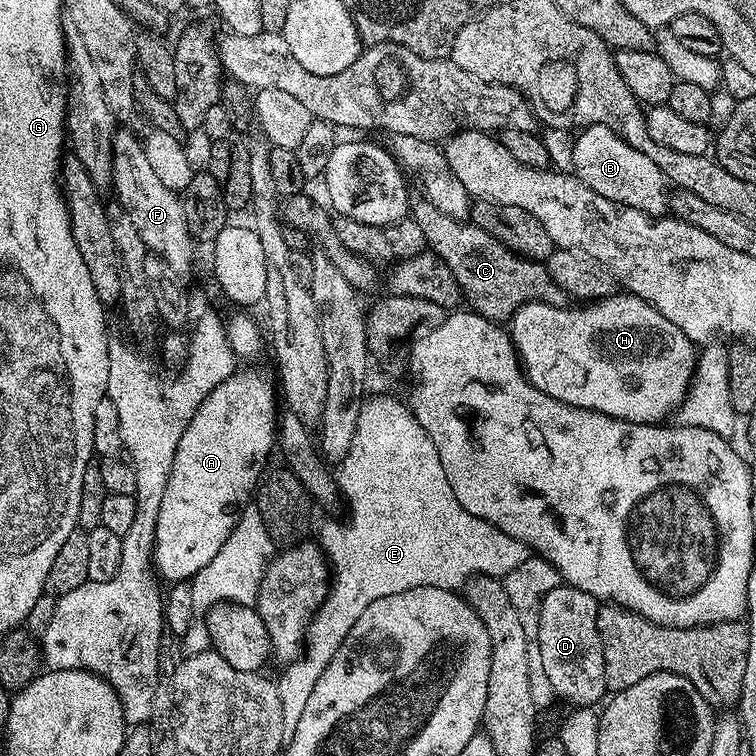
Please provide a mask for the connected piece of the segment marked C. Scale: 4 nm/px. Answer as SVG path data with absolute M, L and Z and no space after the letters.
M421 194L408 197L410 219L422 226L425 245L446 266L450 266L450 274L460 287L460 295L469 300L471 307L488 320L507 321L523 304L541 300L543 304L565 307L569 296L562 286L554 282L548 273L547 263L539 260L525 260L517 252L510 251L498 238L486 234L478 225L461 222L459 219L440 213L433 202Z

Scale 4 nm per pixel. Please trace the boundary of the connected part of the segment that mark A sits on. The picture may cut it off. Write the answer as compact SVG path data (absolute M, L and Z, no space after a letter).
M252 366L245 368L248 368L245 372L236 370L230 378L214 386L214 390L210 390L208 397L198 406L194 418L190 418L190 426L182 430L178 450L174 454L174 466L170 470L170 478L164 483L162 502L158 506L156 541L152 547L152 563L165 581L191 581L198 570L202 570L202 566L206 566L210 558L222 550L226 538L230 538L236 528L237 519L245 507L243 504L253 499L268 455L277 447L277 385L273 381L271 384L262 373L255 372Z

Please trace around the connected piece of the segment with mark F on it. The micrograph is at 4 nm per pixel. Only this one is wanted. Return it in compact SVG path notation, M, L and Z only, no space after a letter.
M120 130L113 138L112 184L114 189L116 188L117 198L120 199L117 200L119 207L123 208L124 213L130 218L134 230L138 230L142 242L146 242L148 249L155 255L161 256L179 276L187 277L189 275L188 271L192 268L194 241L186 222L183 199L170 186L166 186L166 182L162 178L158 178L154 166L150 166L150 158L139 135L136 137L132 132Z

